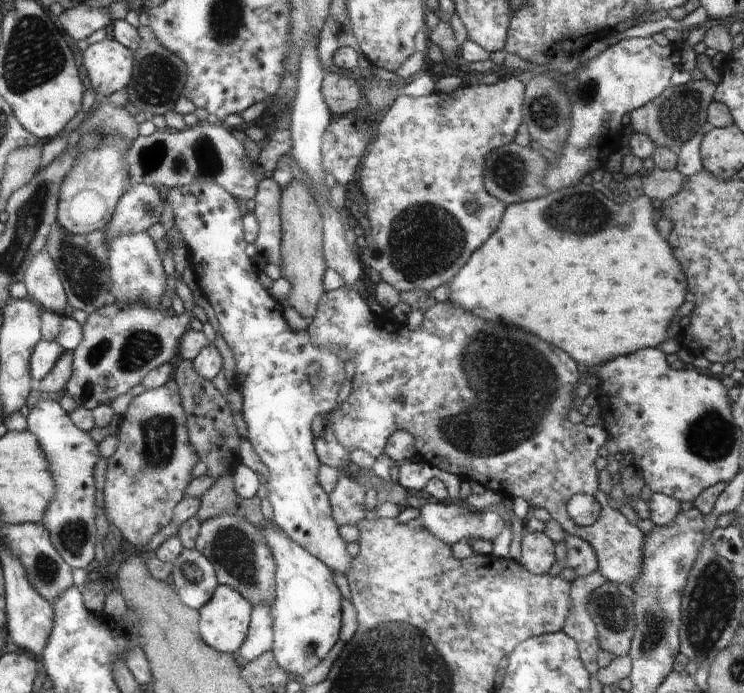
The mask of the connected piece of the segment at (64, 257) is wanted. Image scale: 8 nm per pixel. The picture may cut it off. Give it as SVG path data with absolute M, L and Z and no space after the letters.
M52 230L48 250L52 252L58 271L62 276L69 300L70 310L81 309L88 315L102 311L116 300L113 294L113 283L109 272L109 247L103 231L92 234L70 234L68 230Z

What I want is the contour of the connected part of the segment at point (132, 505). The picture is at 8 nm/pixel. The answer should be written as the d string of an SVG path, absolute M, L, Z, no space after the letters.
M175 378L158 389L148 389L135 397L124 414L119 428L120 445L109 462L106 476L105 511L109 520L122 531L124 538L138 548L146 547L157 533L175 518L175 509L185 500L186 490L194 480L194 466L201 462L189 438L183 396Z

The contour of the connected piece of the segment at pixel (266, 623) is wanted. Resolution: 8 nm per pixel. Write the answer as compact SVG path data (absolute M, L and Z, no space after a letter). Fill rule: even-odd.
M259 605L254 608L251 614L250 629L247 631L247 638L238 650L238 657L245 663L254 661L274 646L274 632L272 631L273 621L269 610L271 606Z

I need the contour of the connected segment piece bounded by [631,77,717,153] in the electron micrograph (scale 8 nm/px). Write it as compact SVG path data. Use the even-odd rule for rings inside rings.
M706 77L702 80L694 79L681 86L668 86L659 97L632 112L631 124L634 132L647 135L656 147L668 148L678 153L700 130L708 128L708 106L715 99L716 88L717 85Z

